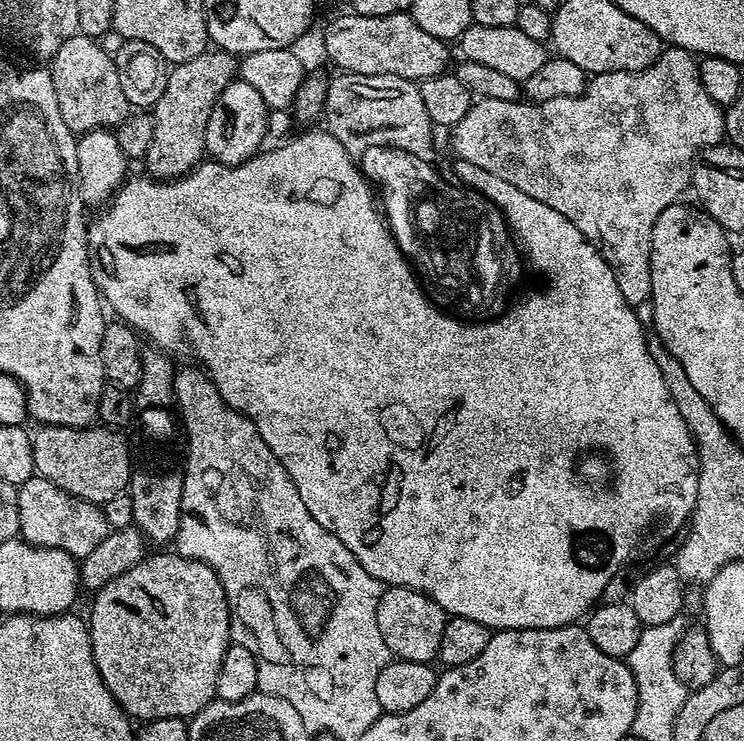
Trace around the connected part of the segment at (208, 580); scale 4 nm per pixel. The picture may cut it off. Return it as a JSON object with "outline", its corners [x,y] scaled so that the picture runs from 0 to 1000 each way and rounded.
{"outline":[[[238,745],[210,748],[207,750],[202,748],[183,764],[175,764],[172,769],[159,775],[148,785],[142,785],[142,791],[133,794],[122,808],[124,827],[116,831],[116,841],[121,856],[121,866],[124,868],[126,893],[132,899],[132,910],[137,910],[137,920],[142,920],[142,931],[148,931],[148,937],[159,947],[159,953],[164,960],[171,961],[179,973],[198,974],[200,972],[216,972],[218,969],[239,969],[251,973],[269,962],[280,949],[290,943],[293,903],[298,899],[298,883],[304,883],[312,861],[312,852],[309,850],[309,827],[306,825],[304,796],[286,767],[277,764],[269,756],[251,754]]]}

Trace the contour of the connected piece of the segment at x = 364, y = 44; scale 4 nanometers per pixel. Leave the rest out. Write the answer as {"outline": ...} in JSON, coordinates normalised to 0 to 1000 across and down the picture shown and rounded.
{"outline":[[[548,16],[517,22],[461,20],[444,28],[435,43],[435,70],[453,86],[457,97],[493,103],[530,100],[560,111],[598,101],[603,61],[583,51],[583,46],[573,46],[573,40],[567,40]]]}

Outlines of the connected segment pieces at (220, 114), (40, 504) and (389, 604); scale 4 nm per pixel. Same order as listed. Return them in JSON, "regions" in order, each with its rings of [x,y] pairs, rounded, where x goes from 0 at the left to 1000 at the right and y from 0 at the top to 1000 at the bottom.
{"regions":[[[[315,107],[298,121],[293,138],[282,148],[282,165],[277,165],[276,206],[294,221],[324,221],[351,204],[360,182],[363,147],[352,138],[352,127],[325,107]]],[[[44,641],[22,660],[24,667],[24,723],[52,740],[89,742],[89,748],[112,753],[142,726],[148,717],[136,682],[122,680],[67,650]]],[[[522,791],[508,812],[505,833],[508,850],[531,889],[581,896],[590,887],[594,850],[603,833],[594,823],[594,818],[589,818],[589,812],[577,810],[562,796]]]]}

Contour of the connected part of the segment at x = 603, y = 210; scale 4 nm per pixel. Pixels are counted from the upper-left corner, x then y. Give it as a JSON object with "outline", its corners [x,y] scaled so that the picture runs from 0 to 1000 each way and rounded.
{"outline":[[[894,63],[887,77],[872,92],[862,97],[843,97],[825,94],[824,97],[802,97],[785,115],[785,124],[772,132],[739,132],[724,138],[669,138],[668,135],[641,134],[626,148],[626,159],[605,174],[608,200],[612,209],[626,219],[637,219],[637,224],[648,224],[648,229],[676,240],[696,256],[712,262],[712,267],[723,267],[723,273],[734,273],[734,278],[750,283],[755,294],[772,300],[777,310],[808,340],[815,354],[825,364],[825,375],[831,381],[831,391],[836,391],[836,402],[851,413],[870,412],[876,404],[876,382],[874,381],[874,337],[876,336],[876,317],[879,300],[884,300],[884,289],[895,283],[902,275],[910,274],[921,258],[926,258],[930,246],[930,217],[940,211],[946,200],[969,193],[973,182],[974,147],[949,127],[941,105],[941,89],[937,77],[919,65]]]}

